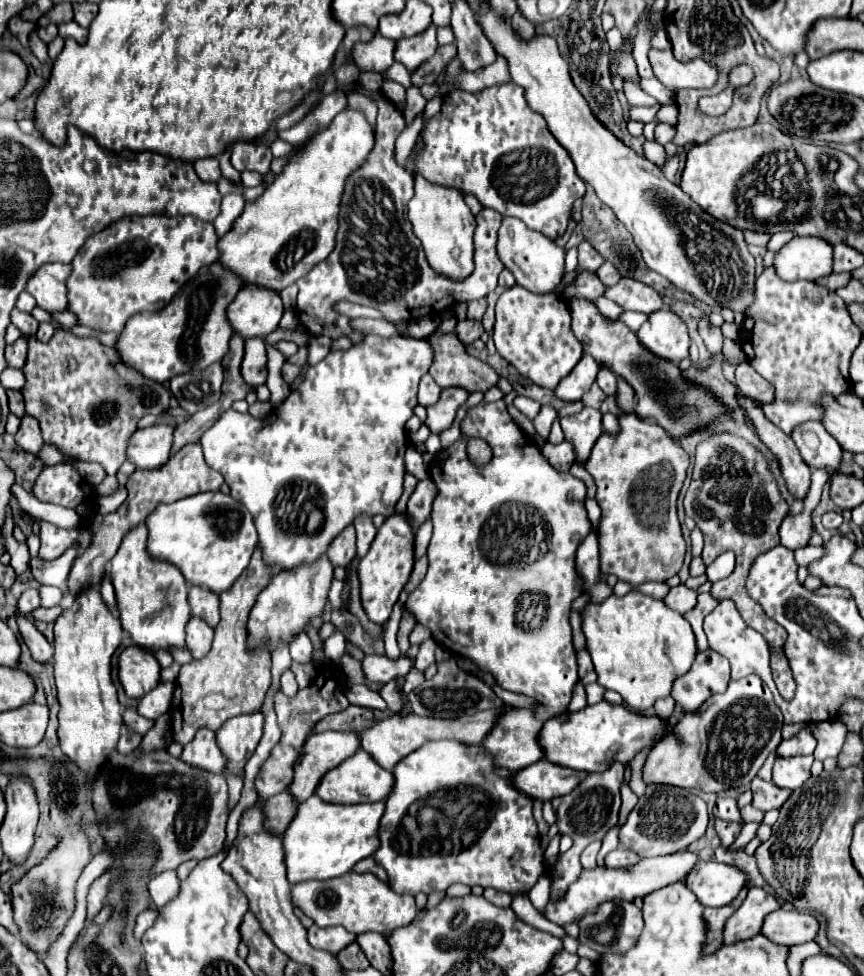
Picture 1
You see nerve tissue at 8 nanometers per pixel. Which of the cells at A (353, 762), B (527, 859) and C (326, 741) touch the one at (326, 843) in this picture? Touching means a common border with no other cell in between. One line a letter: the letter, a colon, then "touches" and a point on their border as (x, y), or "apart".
A: touches (346, 804)
B: touches (378, 827)
C: touches (307, 798)

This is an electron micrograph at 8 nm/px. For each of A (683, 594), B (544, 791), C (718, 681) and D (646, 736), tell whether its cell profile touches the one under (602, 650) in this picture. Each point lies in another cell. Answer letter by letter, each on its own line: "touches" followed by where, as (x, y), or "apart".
A: touches (671, 608)
B: apart
C: touches (684, 673)
D: touches (632, 709)

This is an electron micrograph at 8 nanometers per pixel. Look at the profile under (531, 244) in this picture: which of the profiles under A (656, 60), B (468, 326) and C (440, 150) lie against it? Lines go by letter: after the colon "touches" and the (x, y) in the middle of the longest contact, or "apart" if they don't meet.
A: apart
B: apart
C: touches (530, 227)

